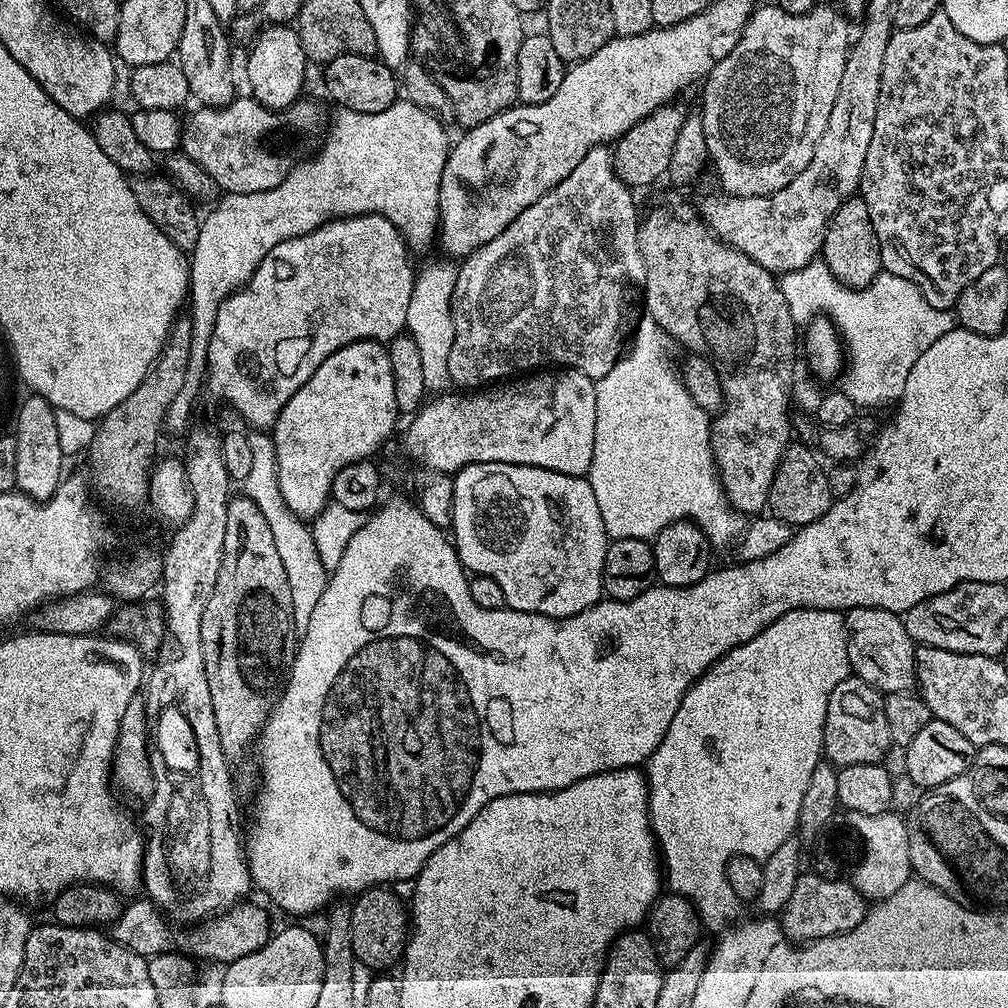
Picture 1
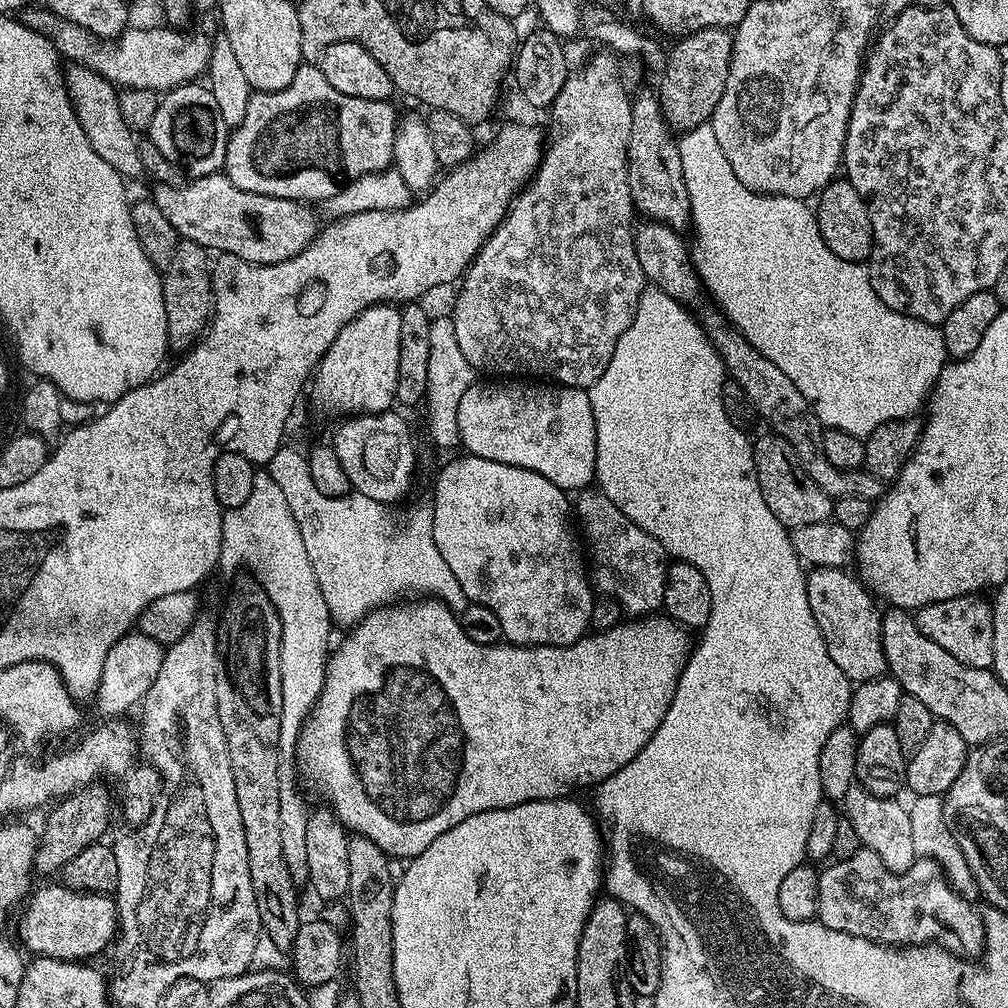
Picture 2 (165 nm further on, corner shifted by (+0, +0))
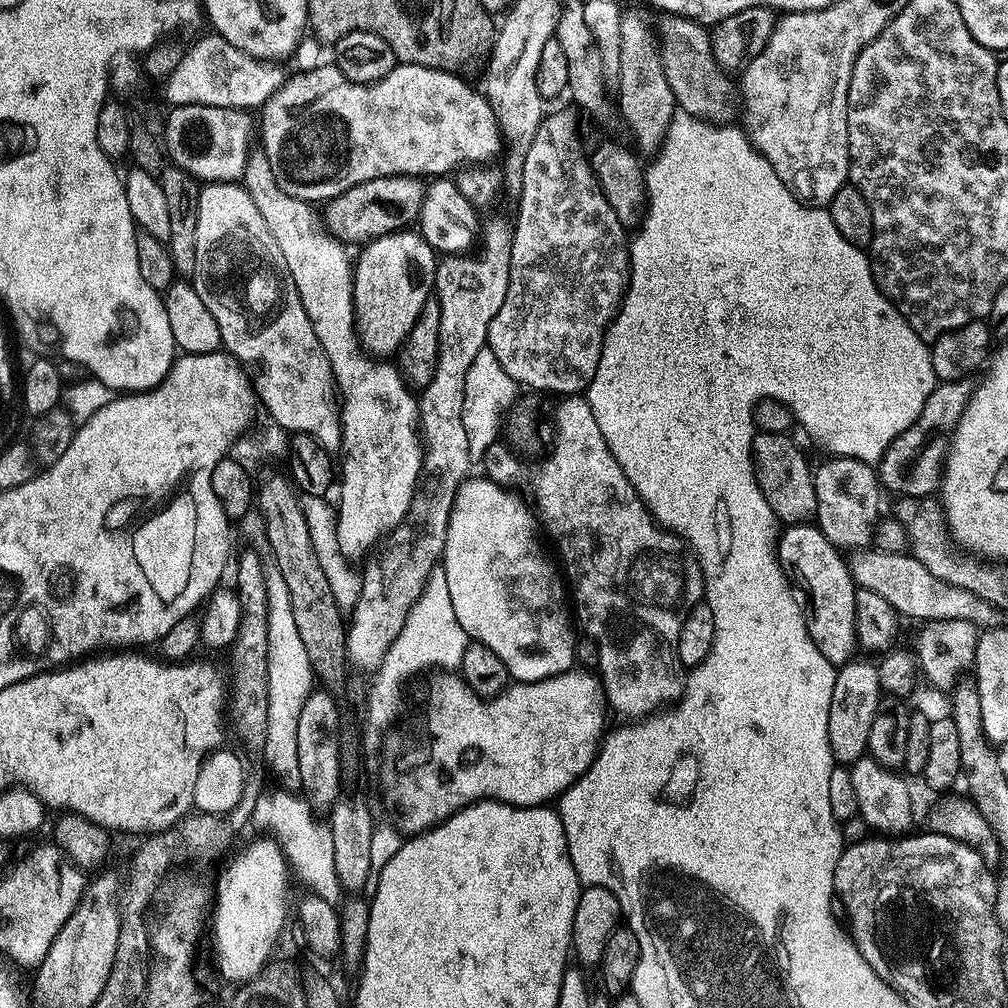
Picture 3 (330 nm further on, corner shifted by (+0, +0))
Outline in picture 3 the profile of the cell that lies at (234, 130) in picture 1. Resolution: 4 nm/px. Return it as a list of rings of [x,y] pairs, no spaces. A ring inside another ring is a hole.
[[[332,62],[308,68],[297,76],[289,75],[258,112],[258,140],[264,143],[262,151],[270,158],[276,185],[299,200],[327,202],[350,190],[350,186],[370,182],[370,178],[447,177],[461,166],[492,162],[488,160],[497,159],[502,152],[500,127],[483,91],[475,92],[464,78],[441,68],[402,63],[373,84],[350,82]]]

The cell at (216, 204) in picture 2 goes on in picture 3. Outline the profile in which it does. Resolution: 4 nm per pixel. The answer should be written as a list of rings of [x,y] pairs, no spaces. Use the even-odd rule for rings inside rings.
[[[415,176],[370,178],[370,182],[350,186],[350,190],[327,201],[324,212],[322,208],[322,224],[329,235],[348,246],[363,246],[391,232],[403,232],[419,221],[425,187],[425,181]]]

